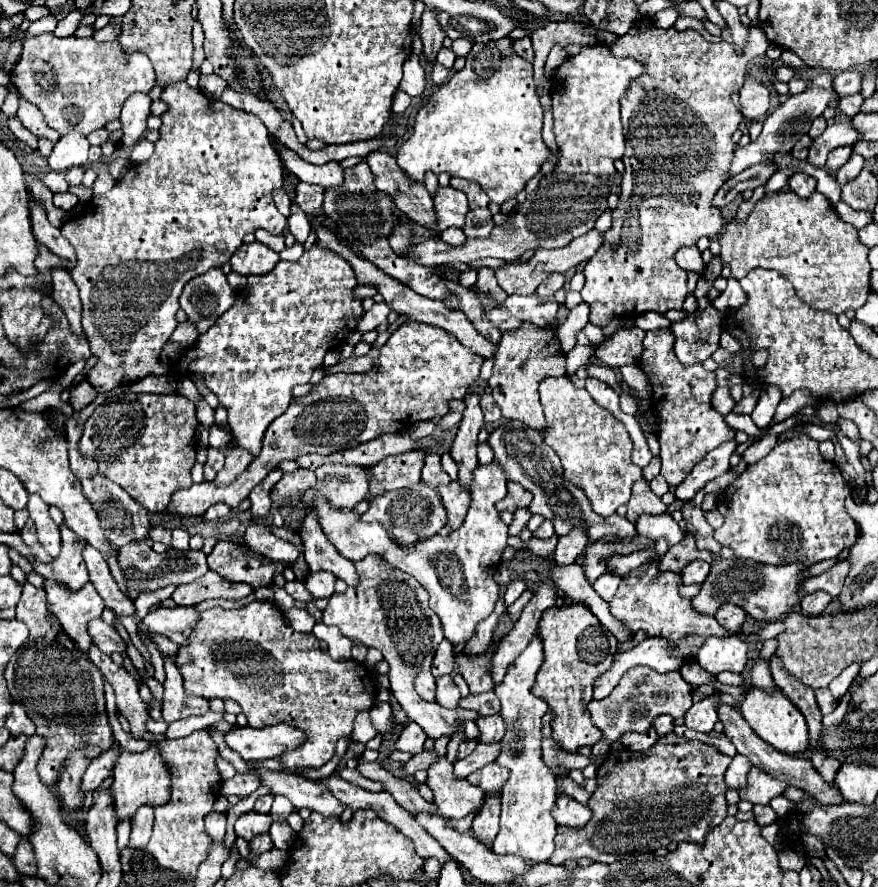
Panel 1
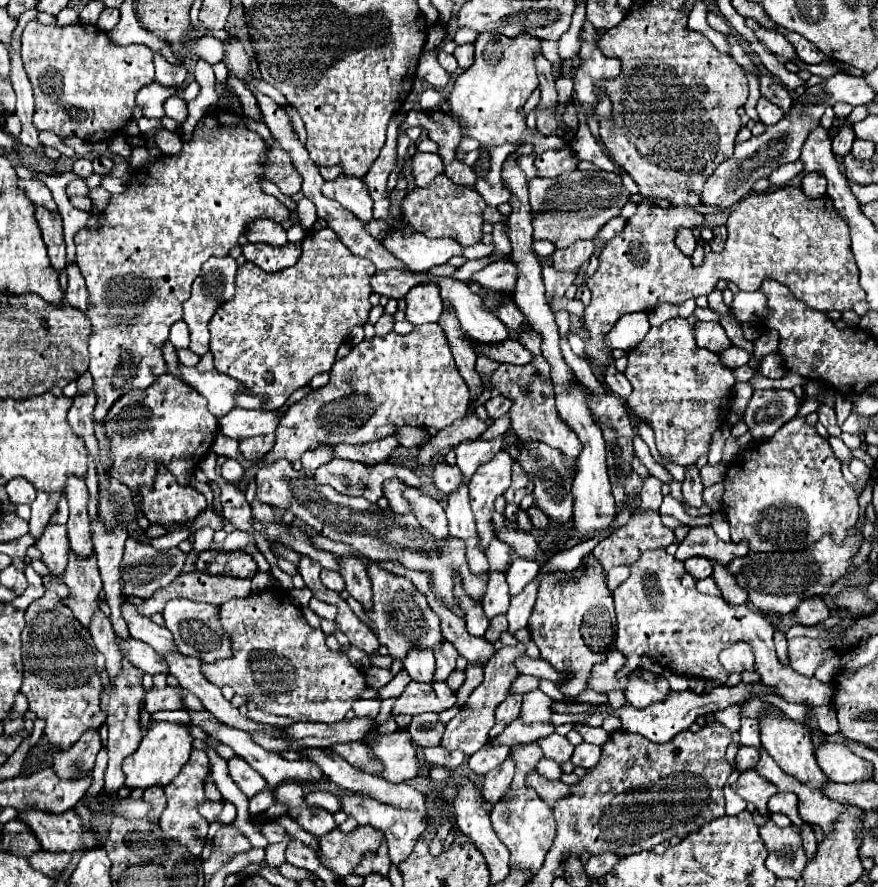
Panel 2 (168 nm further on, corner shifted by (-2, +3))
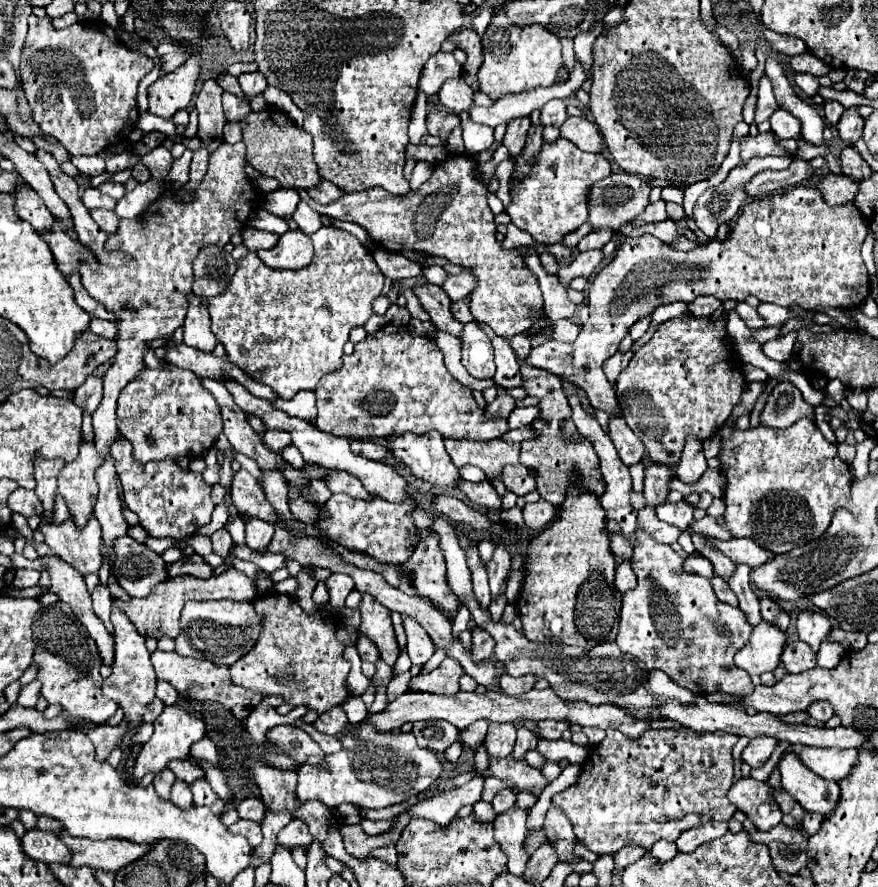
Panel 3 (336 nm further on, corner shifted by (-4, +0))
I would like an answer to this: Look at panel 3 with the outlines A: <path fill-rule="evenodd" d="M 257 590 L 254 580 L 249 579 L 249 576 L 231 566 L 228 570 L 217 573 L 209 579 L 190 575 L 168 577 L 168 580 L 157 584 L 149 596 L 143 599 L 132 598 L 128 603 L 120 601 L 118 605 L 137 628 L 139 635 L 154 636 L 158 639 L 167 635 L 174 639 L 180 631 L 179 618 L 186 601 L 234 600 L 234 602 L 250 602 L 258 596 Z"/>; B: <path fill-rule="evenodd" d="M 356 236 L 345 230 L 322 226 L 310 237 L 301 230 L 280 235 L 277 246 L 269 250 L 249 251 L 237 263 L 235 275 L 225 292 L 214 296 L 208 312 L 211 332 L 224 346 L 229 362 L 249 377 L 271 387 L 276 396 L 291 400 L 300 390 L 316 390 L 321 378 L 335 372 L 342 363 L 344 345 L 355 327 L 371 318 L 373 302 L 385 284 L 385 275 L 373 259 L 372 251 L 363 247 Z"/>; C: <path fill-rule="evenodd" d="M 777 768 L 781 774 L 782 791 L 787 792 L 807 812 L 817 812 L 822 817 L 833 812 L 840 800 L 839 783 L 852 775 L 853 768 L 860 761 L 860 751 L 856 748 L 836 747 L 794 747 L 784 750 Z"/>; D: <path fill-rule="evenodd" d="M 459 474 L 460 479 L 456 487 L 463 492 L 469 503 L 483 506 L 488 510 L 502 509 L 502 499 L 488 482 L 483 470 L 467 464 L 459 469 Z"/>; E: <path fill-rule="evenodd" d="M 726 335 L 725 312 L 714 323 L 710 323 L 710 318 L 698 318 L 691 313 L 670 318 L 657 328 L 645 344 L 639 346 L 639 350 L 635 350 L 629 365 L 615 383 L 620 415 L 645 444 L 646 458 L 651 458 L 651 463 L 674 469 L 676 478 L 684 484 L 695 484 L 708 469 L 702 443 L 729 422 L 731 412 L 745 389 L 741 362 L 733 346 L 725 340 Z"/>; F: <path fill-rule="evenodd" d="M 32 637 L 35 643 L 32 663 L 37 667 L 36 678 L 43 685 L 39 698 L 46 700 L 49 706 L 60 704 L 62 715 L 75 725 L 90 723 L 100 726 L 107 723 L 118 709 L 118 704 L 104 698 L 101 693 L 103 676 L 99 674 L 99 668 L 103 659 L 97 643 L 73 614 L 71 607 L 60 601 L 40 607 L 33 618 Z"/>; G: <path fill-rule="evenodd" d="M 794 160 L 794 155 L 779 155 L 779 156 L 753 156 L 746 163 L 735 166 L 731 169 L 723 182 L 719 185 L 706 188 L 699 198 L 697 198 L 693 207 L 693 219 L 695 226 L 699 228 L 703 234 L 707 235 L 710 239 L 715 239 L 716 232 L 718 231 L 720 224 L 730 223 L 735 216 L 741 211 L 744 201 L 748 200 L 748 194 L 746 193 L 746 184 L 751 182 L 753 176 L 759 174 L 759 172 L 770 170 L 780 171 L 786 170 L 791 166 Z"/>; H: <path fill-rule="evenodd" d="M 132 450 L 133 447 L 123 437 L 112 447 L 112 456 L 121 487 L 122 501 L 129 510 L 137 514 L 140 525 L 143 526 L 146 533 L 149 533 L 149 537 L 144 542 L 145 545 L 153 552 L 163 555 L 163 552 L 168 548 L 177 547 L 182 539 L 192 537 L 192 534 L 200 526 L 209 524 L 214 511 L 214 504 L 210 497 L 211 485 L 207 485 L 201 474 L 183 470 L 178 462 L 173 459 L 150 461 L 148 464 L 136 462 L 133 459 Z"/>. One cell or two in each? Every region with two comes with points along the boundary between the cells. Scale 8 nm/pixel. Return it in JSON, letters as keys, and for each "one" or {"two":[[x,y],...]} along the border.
{"A":"one","B":{"two":[[310,237],[313,246],[312,257],[310,262],[300,269],[268,267],[256,253]]},"C":{"two":[[797,747],[800,759],[808,767],[825,779],[834,779],[838,783]]},"D":{"two":[[460,479],[476,483],[486,479]]},"E":{"two":[[702,442],[690,436],[684,442],[679,460],[674,468]]},"F":"one","G":"one","H":{"two":[[149,537],[167,536],[181,539]]}}

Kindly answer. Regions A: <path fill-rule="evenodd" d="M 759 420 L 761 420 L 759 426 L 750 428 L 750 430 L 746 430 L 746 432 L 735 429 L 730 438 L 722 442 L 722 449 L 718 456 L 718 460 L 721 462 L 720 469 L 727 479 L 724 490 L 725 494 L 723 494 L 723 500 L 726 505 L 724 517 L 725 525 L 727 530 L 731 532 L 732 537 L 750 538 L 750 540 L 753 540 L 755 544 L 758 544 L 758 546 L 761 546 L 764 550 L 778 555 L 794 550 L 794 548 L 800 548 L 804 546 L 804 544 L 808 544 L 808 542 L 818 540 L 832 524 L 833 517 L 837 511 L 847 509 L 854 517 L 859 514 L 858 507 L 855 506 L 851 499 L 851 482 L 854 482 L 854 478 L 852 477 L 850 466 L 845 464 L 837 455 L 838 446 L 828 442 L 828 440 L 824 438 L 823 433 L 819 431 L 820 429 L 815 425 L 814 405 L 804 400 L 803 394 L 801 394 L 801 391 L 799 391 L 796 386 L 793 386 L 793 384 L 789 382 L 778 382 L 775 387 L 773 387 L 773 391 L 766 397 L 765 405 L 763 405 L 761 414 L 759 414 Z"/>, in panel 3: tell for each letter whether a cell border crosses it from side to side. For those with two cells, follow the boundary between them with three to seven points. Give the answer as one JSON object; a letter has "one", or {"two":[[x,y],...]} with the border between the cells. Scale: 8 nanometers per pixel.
{"A":{"two":[[814,421],[808,418],[800,418],[783,428],[760,425]]}}

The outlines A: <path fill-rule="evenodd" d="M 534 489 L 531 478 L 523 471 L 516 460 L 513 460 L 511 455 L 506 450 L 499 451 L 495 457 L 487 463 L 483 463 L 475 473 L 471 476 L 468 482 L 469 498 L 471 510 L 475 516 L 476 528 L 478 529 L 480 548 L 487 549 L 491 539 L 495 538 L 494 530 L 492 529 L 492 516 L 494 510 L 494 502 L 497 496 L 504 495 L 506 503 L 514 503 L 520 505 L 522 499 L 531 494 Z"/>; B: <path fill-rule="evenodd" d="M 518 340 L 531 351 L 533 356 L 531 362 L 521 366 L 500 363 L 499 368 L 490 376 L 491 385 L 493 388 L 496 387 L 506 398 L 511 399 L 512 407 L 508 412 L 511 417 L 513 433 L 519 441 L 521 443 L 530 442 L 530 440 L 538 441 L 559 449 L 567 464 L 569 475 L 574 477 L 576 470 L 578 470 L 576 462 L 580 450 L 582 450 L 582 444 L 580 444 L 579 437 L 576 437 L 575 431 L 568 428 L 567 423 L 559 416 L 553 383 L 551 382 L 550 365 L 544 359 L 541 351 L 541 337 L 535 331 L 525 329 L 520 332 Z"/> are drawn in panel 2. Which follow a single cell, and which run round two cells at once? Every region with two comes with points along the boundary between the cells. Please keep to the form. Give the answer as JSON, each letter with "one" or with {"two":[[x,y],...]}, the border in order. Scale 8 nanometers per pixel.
{"A":{"two":[[514,460],[510,468],[511,482],[504,491],[504,494]]},"B":"one"}

